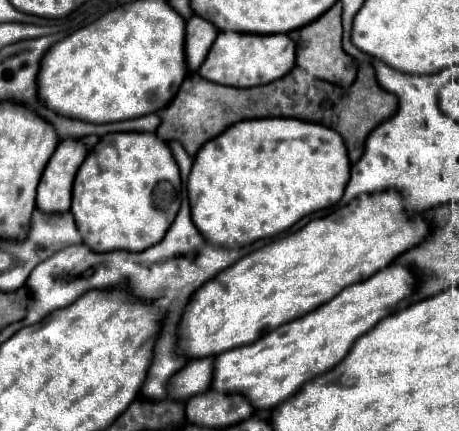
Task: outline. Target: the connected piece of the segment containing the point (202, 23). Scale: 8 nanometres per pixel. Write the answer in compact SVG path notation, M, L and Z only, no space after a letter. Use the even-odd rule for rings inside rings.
M192 16L186 22L186 66L190 72L196 72L204 62L216 34L218 32L214 30L214 26L198 16Z

